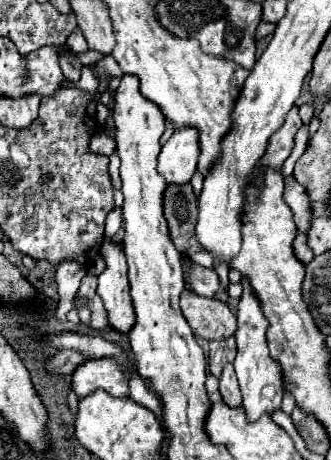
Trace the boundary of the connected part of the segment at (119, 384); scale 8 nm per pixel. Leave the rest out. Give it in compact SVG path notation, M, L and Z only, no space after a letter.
M111 357L97 359L97 365L79 367L73 373L71 385L79 397L87 397L97 389L115 397L129 397L129 375L123 373L123 367Z

